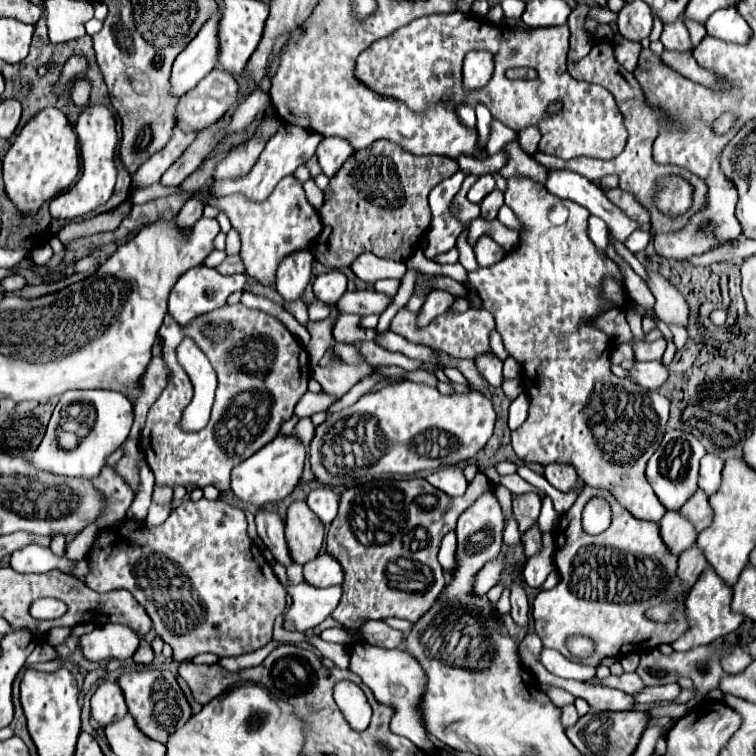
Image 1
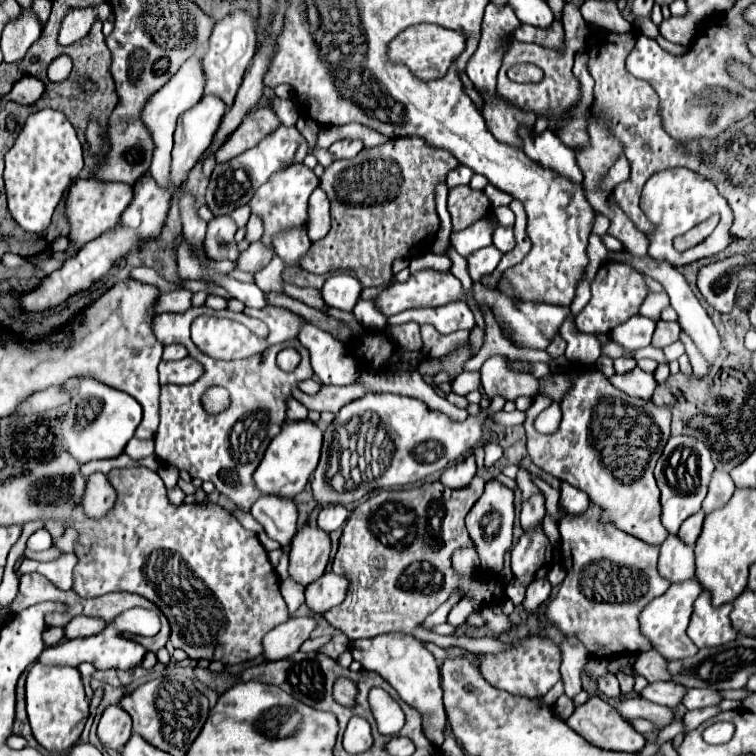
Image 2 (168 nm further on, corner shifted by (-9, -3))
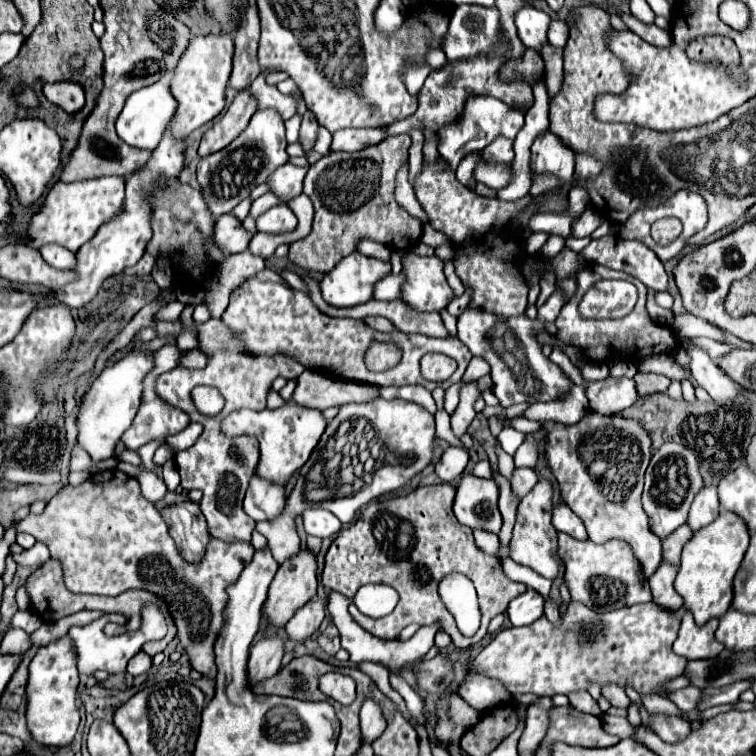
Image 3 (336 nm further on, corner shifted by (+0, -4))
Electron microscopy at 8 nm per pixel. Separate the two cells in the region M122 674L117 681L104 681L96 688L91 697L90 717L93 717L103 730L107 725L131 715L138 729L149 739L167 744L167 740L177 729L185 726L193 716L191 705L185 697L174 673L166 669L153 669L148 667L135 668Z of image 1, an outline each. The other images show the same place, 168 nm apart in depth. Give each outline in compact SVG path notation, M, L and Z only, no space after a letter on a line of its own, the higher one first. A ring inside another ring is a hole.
M148 667L135 669L139 671L126 673L126 670L123 670L116 681L123 692L128 715L131 715L138 729L149 739L167 744L169 736L185 726L193 716L191 705L177 683L174 673L164 668L160 670Z
M116 681L102 682L90 700L90 717L99 723L102 730L128 714L123 692Z

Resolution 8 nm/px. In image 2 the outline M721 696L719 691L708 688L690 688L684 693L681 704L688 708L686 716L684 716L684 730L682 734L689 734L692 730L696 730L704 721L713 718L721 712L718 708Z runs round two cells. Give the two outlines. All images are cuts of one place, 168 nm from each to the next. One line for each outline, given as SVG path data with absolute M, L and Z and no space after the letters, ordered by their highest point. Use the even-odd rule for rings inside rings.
M690 688L684 693L681 704L689 711L715 706L721 701L719 691L708 688Z
M718 705L686 712L686 716L683 717L684 730L681 733L684 735L689 734L689 732L696 730L700 724L703 724L704 721L710 718L713 718L716 714L719 714L719 712L721 712L721 709L718 708Z

